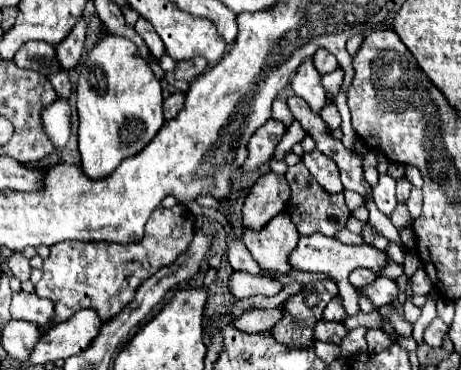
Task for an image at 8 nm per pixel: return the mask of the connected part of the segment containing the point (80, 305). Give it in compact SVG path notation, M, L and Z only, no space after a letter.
M183 204L173 208L157 206L147 220L145 236L137 244L113 242L59 242L51 246L49 258L43 264L43 278L37 282L37 296L49 298L55 304L55 316L49 328L65 322L73 312L93 308L101 322L111 320L135 296L135 290L163 266L177 260L187 250L195 234L195 216Z

